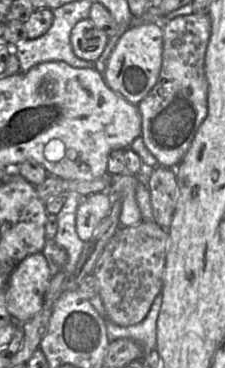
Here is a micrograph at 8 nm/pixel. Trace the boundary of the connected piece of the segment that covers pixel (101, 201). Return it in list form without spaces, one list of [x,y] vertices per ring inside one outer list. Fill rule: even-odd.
[[[99,192],[83,197],[76,212],[76,231],[82,241],[88,241],[96,227],[108,214],[112,197],[107,192]]]

